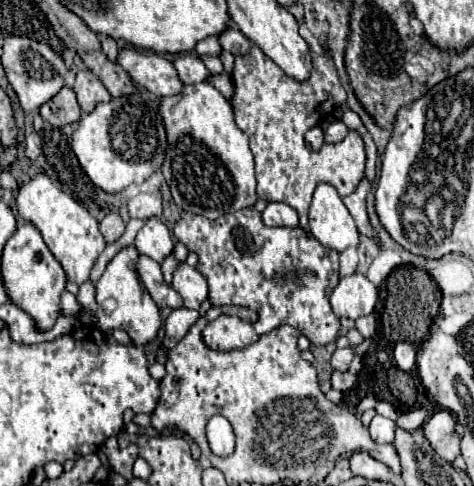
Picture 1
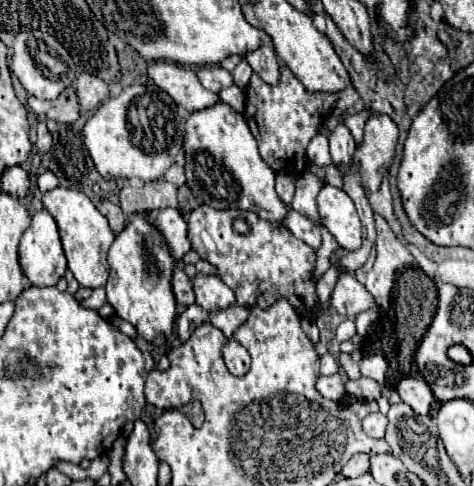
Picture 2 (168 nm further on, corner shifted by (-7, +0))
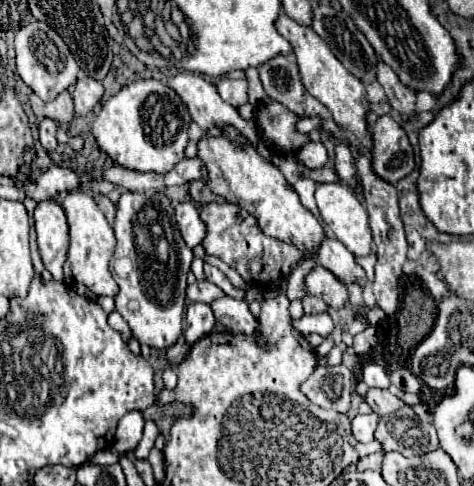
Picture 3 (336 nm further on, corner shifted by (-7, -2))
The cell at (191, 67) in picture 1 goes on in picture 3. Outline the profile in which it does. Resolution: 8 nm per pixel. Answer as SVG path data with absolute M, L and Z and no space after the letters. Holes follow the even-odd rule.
M227 76L215 78L215 88L219 92L219 96L231 104L231 106L241 106L247 102L247 80L231 80Z

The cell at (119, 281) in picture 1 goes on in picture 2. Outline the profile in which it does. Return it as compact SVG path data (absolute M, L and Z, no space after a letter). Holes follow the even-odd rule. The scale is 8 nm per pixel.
M143 210L131 216L123 232L115 236L115 242L109 248L109 266L111 274L107 280L107 300L115 308L117 316L131 322L139 336L151 344L165 344L173 332L173 322L177 314L175 294L171 292L171 272L177 266L177 260L171 254L171 248L159 236L159 230L153 226L151 210Z

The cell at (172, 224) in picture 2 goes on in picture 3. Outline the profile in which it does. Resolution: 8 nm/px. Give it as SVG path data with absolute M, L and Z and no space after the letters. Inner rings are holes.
M193 202L175 204L175 218L179 222L179 232L187 248L195 248L205 238L205 226L199 220L199 210Z

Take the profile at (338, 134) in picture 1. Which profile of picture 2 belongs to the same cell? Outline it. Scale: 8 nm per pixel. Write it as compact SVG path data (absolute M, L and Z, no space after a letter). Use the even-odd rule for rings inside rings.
M339 124L327 138L329 138L329 146L331 146L333 164L347 166L353 160L353 152L355 152L355 142L353 142L351 132L343 124Z

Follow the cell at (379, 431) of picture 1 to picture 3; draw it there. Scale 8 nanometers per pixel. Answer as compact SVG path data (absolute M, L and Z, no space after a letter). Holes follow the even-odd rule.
M371 412L367 416L361 416L357 414L351 422L351 430L353 430L353 436L359 440L359 442L371 442L375 436L375 430L377 430L377 424L379 424L381 416Z

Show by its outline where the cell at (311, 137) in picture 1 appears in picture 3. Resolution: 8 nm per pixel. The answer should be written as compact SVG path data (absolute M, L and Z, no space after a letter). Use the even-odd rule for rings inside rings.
M307 142L299 152L297 158L307 166L307 168L319 168L329 162L329 154L323 146L323 142Z

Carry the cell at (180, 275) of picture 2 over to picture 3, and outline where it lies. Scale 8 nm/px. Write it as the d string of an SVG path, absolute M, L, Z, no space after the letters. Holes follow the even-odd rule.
M203 280L203 282L195 282L195 284L189 284L187 286L187 298L191 302L213 302L215 298L219 298L219 294L223 294L215 284Z

